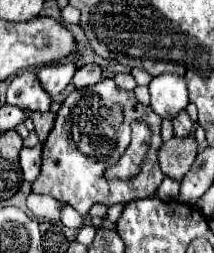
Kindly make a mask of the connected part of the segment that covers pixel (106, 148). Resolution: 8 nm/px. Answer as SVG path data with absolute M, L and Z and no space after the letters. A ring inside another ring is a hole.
M104 79L92 87L74 89L62 103L60 113L56 117L54 129L44 143L44 157L42 157L42 173L32 183L32 193L52 195L66 203L70 203L82 217L88 215L94 203L128 203L134 199L152 197L158 185L164 179L164 173L158 165L158 147L162 143L160 137L160 123L162 117L154 115L150 107L136 101L132 91L124 91L114 85L114 79ZM112 105L124 105L122 109L122 125L118 129L110 129L110 113ZM132 121L146 121L152 129L150 147L144 157L142 173L132 179L106 179L104 173L108 167L118 163L122 151L130 143L130 125Z

